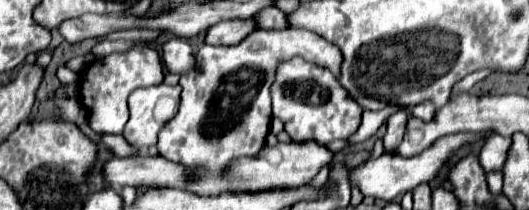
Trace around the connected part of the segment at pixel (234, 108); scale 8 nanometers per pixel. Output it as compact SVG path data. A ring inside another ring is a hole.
M257 29L239 45L203 45L195 53L197 71L185 73L179 79L183 87L181 107L159 133L159 153L175 163L203 167L215 175L223 171L231 159L255 157L263 149L271 125L271 81L275 81L275 69L297 55L327 67L339 77L343 61L339 49L305 29ZM255 43L261 43L259 51L251 51Z

